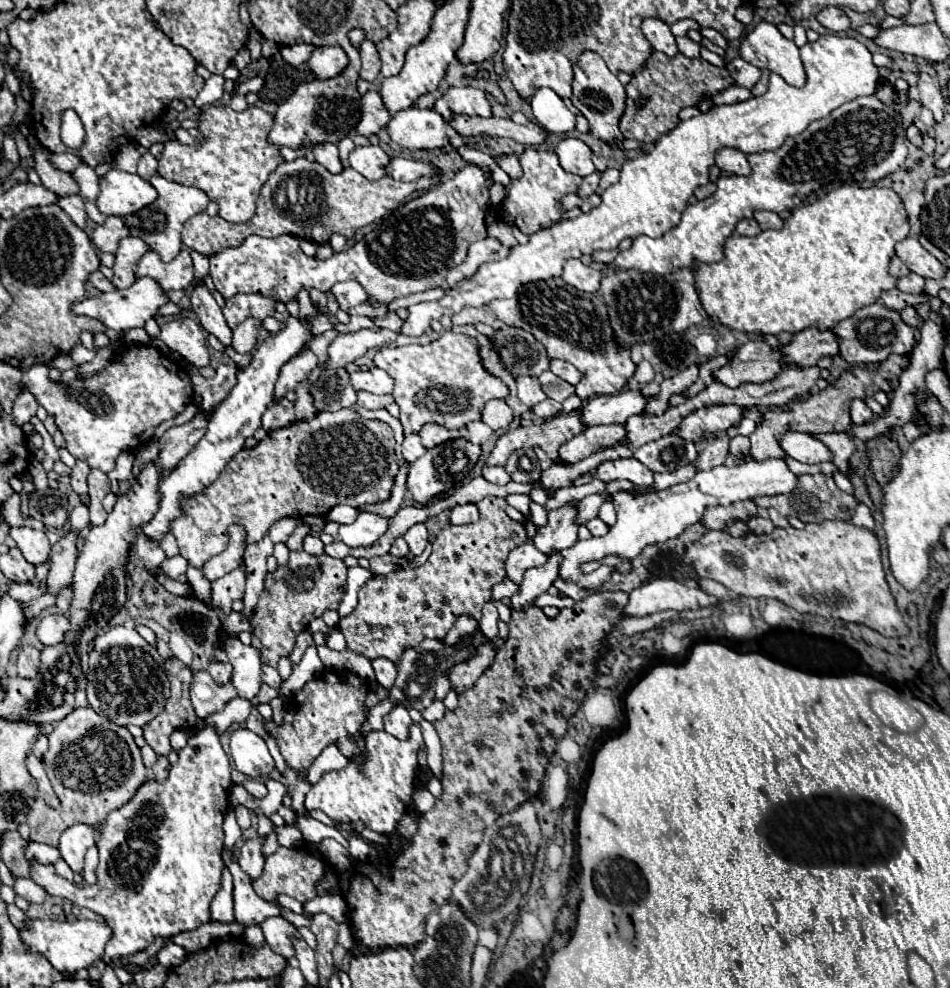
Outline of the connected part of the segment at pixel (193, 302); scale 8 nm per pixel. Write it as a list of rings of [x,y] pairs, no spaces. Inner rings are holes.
[[[194,283],[192,285],[192,293],[190,293],[190,309],[194,311],[194,315],[198,317],[198,321],[202,323],[202,327],[216,335],[222,345],[230,345],[232,341],[232,329],[226,325],[224,315],[220,305],[214,301],[212,293],[208,291],[206,283]]]

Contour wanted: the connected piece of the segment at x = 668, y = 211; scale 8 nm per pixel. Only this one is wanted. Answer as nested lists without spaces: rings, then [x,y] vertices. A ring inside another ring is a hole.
[[[820,35],[818,41],[800,47],[800,53],[806,55],[808,79],[804,87],[796,89],[786,85],[782,77],[772,75],[764,95],[750,97],[742,103],[716,105],[706,113],[680,121],[680,125],[672,129],[672,133],[666,133],[650,153],[624,163],[620,181],[602,193],[600,207],[530,235],[526,245],[514,247],[502,261],[482,265],[472,277],[462,279],[456,287],[448,289],[442,299],[408,307],[408,317],[402,321],[400,333],[420,337],[430,327],[432,319],[454,315],[466,305],[480,307],[492,299],[514,297],[520,285],[532,281],[560,277],[562,265],[570,257],[578,259],[580,255],[590,255],[596,249],[616,249],[626,237],[662,237],[680,223],[680,215],[688,207],[688,199],[694,189],[710,181],[708,169],[714,165],[714,153],[718,149],[734,147],[742,153],[776,149],[784,139],[802,133],[812,121],[830,115],[844,103],[876,93],[880,77],[872,63],[872,53],[858,39]]]

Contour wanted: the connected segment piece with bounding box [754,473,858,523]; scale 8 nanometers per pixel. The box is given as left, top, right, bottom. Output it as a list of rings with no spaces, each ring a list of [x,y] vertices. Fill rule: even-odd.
[[[816,473],[816,475],[800,475],[798,477],[798,485],[794,487],[794,491],[790,491],[788,495],[772,495],[772,497],[756,497],[754,499],[756,505],[760,507],[774,507],[776,511],[780,511],[784,517],[798,517],[802,523],[820,523],[826,519],[840,519],[840,521],[848,521],[856,509],[856,499],[850,493],[844,493],[836,487],[834,479],[824,475],[824,473]]]

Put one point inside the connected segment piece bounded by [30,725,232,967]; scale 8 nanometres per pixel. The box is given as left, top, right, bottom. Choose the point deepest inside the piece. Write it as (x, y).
(154, 878)

